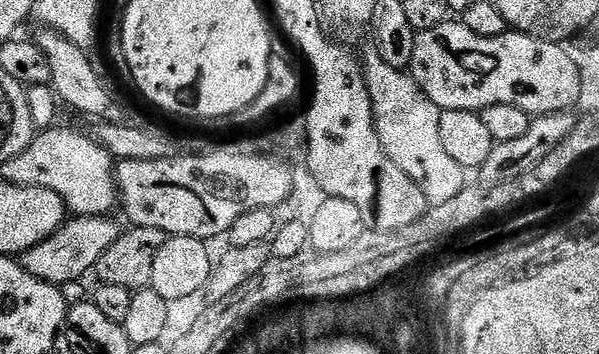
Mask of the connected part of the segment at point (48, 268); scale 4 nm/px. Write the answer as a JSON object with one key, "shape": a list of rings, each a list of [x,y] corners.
{"shape":[[[112,215],[108,216],[73,216],[56,234],[47,238],[39,246],[22,252],[19,263],[24,266],[35,278],[48,284],[63,285],[76,280],[84,281],[85,275],[96,269],[98,262],[103,258],[111,246],[121,237],[122,225],[113,221]]]}

